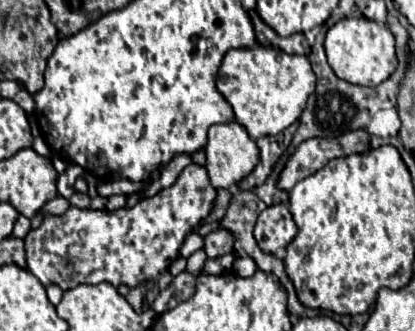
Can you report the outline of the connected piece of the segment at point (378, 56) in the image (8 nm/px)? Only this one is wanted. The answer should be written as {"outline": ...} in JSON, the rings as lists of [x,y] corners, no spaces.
{"outline":[[[363,16],[343,18],[337,24],[333,24],[325,36],[325,52],[327,52],[327,62],[333,68],[333,72],[341,80],[347,80],[359,86],[381,84],[383,80],[389,78],[389,74],[393,74],[397,66],[395,38],[389,32],[389,28],[373,20],[367,20]]]}

